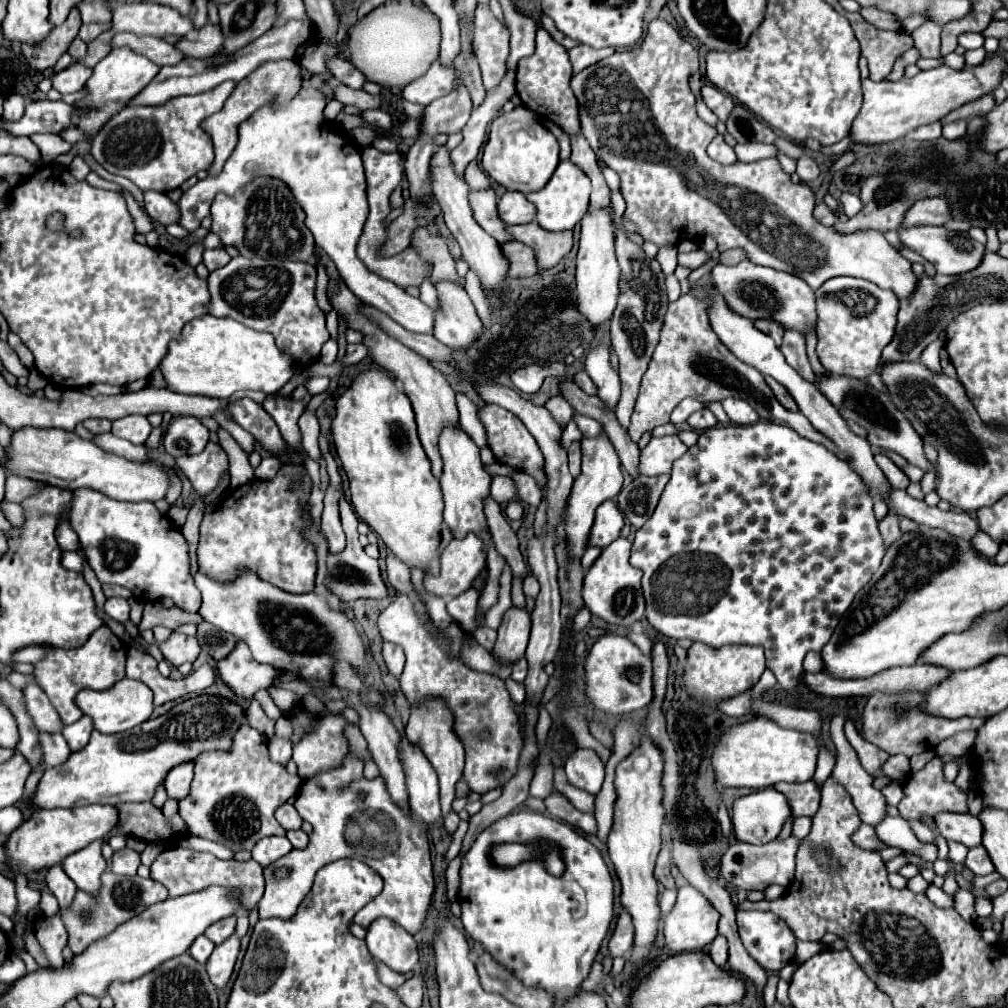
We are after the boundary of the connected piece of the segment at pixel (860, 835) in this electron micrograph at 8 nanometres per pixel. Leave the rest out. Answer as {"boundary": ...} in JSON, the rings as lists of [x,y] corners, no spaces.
{"boundary":[[[861,824],[859,830],[857,830],[857,834],[853,834],[853,842],[855,842],[857,846],[865,848],[865,850],[883,850],[883,848],[887,848],[887,846],[877,838],[875,830],[873,830],[871,826],[865,826],[865,824]]]}

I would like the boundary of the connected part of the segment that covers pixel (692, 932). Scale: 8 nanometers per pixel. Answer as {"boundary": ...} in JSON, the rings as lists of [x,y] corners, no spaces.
{"boundary":[[[693,886],[677,892],[677,904],[665,918],[665,942],[671,952],[701,950],[717,936],[719,912]]]}

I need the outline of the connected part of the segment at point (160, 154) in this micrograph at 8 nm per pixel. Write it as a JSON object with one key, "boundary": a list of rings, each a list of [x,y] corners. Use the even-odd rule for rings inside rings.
{"boundary":[[[223,82],[209,92],[195,96],[177,96],[161,106],[125,108],[115,114],[95,134],[91,142],[93,158],[111,174],[129,178],[135,186],[155,192],[171,192],[199,170],[209,170],[213,164],[211,136],[201,128],[201,122],[219,112],[233,92],[235,82]]]}

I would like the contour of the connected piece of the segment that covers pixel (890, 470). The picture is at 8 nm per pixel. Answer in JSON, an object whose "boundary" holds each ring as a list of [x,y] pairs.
{"boundary":[[[875,454],[875,462],[877,462],[877,466],[883,470],[883,474],[887,476],[887,480],[889,480],[889,484],[891,484],[893,488],[905,490],[905,488],[909,486],[909,478],[907,478],[887,456]]]}

